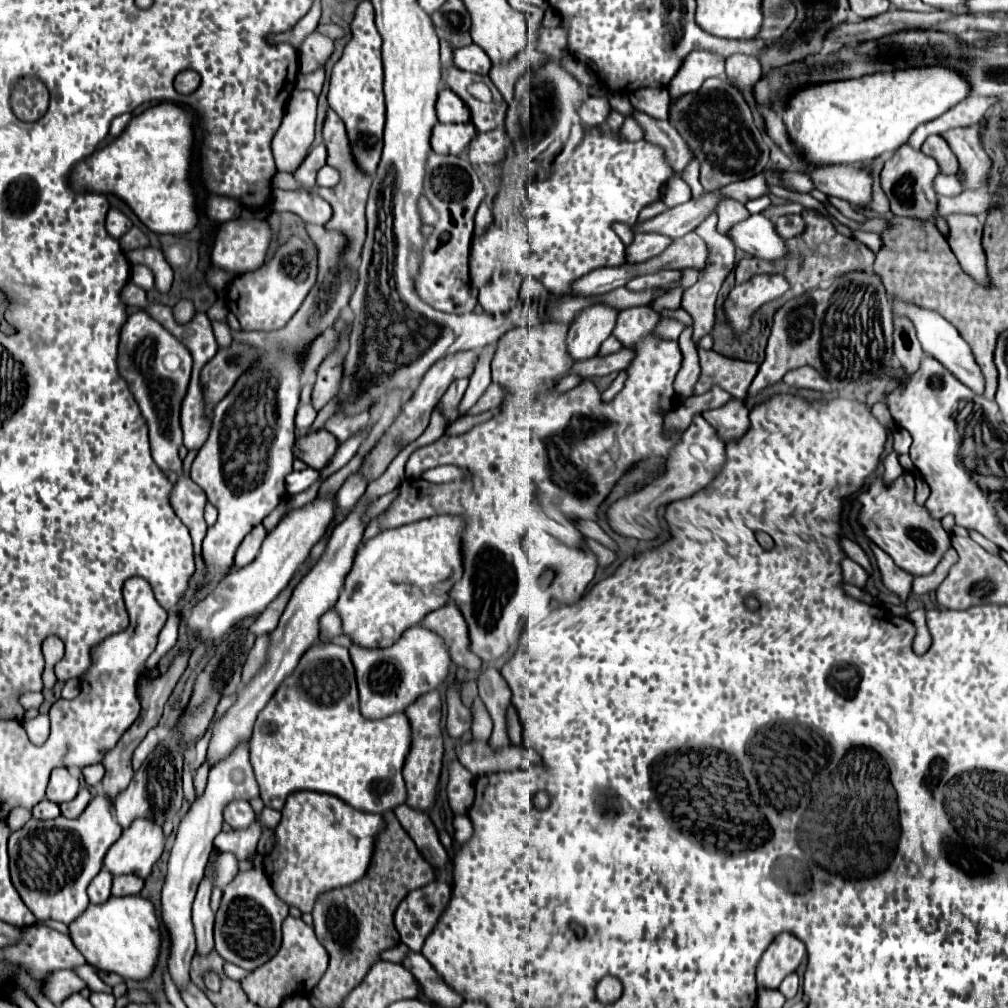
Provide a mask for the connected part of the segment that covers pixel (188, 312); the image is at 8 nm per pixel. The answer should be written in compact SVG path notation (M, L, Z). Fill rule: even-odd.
M182 298L176 306L174 306L174 314L178 322L189 322L194 314L194 304L188 298Z

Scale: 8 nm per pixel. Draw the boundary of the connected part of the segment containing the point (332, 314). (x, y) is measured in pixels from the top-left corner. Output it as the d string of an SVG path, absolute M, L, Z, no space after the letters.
M306 224L306 232L320 250L320 276L312 294L304 300L304 306L300 306L284 330L270 334L232 332L232 338L262 350L262 358L248 374L242 374L226 398L214 406L210 438L192 462L190 478L206 492L208 502L218 510L218 522L208 528L202 542L206 574L194 592L212 588L230 574L234 552L244 536L286 498L284 480L292 472L292 448L296 440L294 416L300 398L300 372L292 366L292 350L304 346L304 342L308 342L312 334L320 334L324 326L332 326L352 296L350 276L338 268L344 238L340 238L340 234L328 234L324 228L312 228L310 224Z

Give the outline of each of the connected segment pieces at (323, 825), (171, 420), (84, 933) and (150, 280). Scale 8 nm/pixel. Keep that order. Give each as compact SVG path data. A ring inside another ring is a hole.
M290 794L276 828L278 842L270 852L270 864L266 868L272 888L284 902L288 902L288 906L312 912L320 894L354 884L366 874L372 862L374 840L382 828L384 818L380 814L354 810L332 794Z
M138 310L130 314L128 322L122 326L120 332L120 348L118 348L118 368L122 378L126 378L142 416L146 418L146 424L150 428L150 446L154 462L162 470L182 470L182 460L178 456L178 450L182 446L182 428L180 428L180 408L184 394L188 390L190 382L190 370L192 370L192 356L190 350L174 336L170 334L160 322L156 322L148 312ZM166 354L178 354L182 364L176 372L170 372L164 368L164 356Z
M112 896L108 902L100 906L90 904L88 912L84 912L70 926L70 938L84 954L90 966L94 966L96 970L120 974L122 978L128 980L150 978L156 968L162 946L160 920L156 916L156 908L150 900L142 896L128 896L128 898Z
M136 264L132 266L132 272L130 272L130 280L144 286L144 290L152 290L154 288L154 274L148 266L144 264Z

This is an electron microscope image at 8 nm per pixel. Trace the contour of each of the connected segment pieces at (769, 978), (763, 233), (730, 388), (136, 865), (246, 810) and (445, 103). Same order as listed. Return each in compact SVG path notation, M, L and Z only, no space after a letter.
M782 932L774 938L768 950L762 954L756 968L756 982L764 988L778 988L780 982L797 970L806 958L804 942L796 936Z
M752 214L748 222L732 230L730 238L740 250L762 260L784 260L790 252L786 240L776 232L774 222L762 214Z
M698 350L698 354L702 374L696 384L696 394L704 394L712 386L720 386L738 400L746 398L748 386L758 372L758 364L724 358L714 350Z
M136 820L128 830L122 832L120 840L104 858L104 868L112 876L134 874L148 878L152 874L154 862L164 850L162 828L148 820Z
M236 800L228 804L228 810L224 812L224 820L234 828L234 830L244 830L250 828L256 820L256 814L246 800Z
M450 88L440 90L436 106L440 122L470 122L468 106L462 102L462 98L456 98L456 94Z

